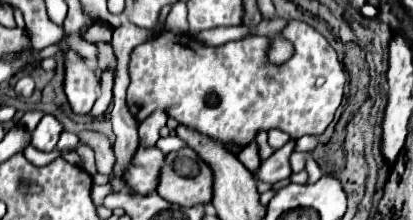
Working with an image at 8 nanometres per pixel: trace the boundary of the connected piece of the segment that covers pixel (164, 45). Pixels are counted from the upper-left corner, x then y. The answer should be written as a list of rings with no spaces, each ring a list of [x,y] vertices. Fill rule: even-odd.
[[[287,20],[281,36],[293,44],[293,56],[283,64],[273,64],[269,60],[271,38],[243,38],[211,48],[203,46],[189,34],[177,36],[163,30],[131,52],[131,84],[127,88],[127,106],[139,122],[141,118],[147,118],[151,110],[165,108],[167,114],[179,124],[187,124],[197,132],[211,136],[213,140],[235,146],[247,146],[259,132],[269,132],[271,128],[287,132],[293,140],[305,134],[319,136],[331,124],[337,106],[343,102],[343,86],[347,80],[345,70],[337,60],[337,52],[331,48],[331,44],[309,24]],[[211,94],[219,98],[217,106],[209,106],[207,98]]]

